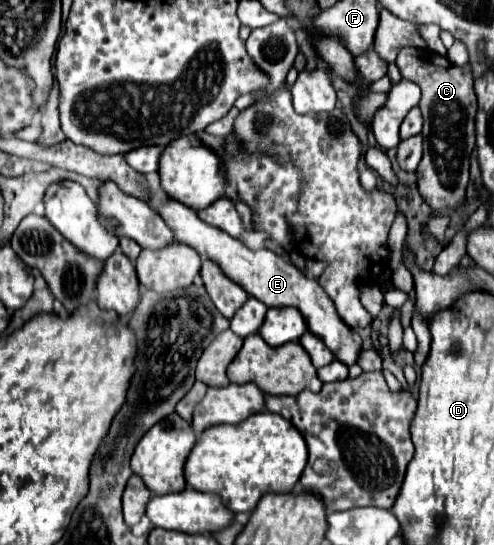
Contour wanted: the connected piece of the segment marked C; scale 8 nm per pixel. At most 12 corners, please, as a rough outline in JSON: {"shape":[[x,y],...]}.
{"shape":[[402,48],[422,88],[420,192],[434,210],[464,200],[476,144],[470,64]]}

